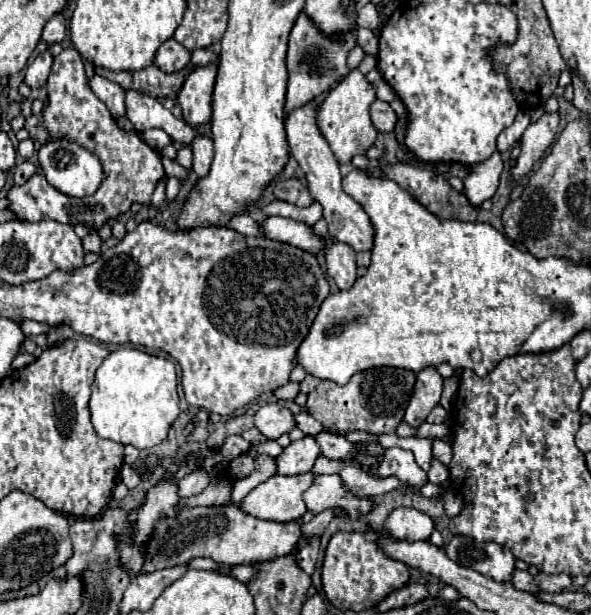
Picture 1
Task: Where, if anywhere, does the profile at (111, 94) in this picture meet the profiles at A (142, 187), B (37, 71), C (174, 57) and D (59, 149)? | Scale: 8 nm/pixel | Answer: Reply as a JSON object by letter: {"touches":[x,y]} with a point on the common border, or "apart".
{"A":{"touches":[101,100]},"B":"apart","C":"apart","D":"apart"}

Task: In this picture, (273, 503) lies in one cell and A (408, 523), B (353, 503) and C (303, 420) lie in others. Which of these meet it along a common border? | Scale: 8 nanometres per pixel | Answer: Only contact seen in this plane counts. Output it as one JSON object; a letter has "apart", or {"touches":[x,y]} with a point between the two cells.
{"A":"apart","B":{"touches":[303,494]},"C":"apart"}

